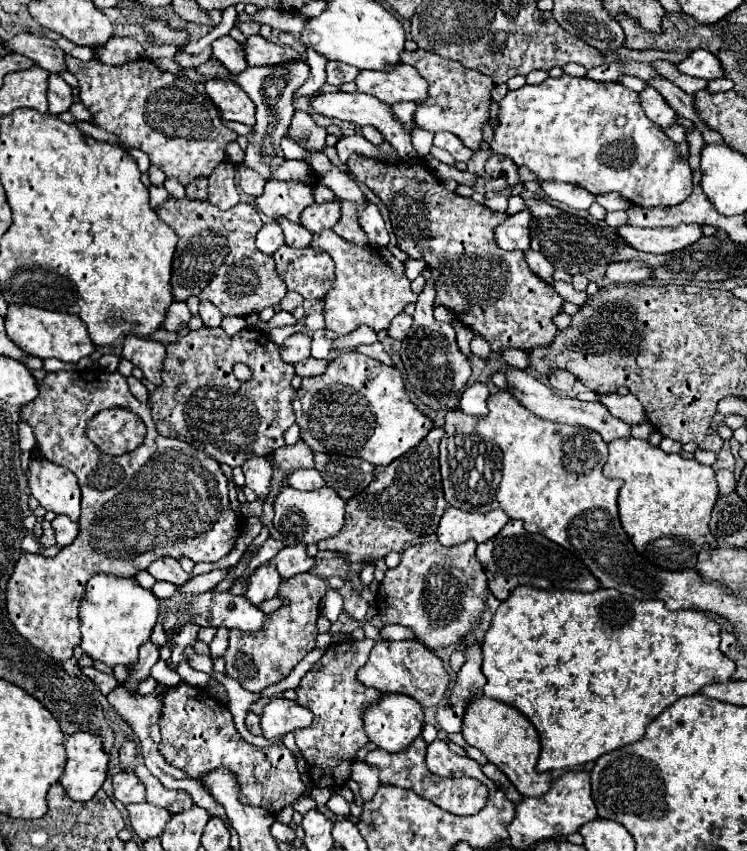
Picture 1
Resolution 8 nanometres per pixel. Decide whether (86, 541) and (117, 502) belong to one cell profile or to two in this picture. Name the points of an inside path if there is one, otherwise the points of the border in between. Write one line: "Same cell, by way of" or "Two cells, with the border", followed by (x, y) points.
Same cell, by way of (103, 523)

